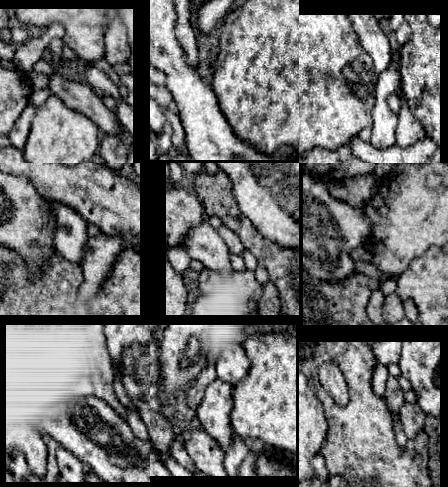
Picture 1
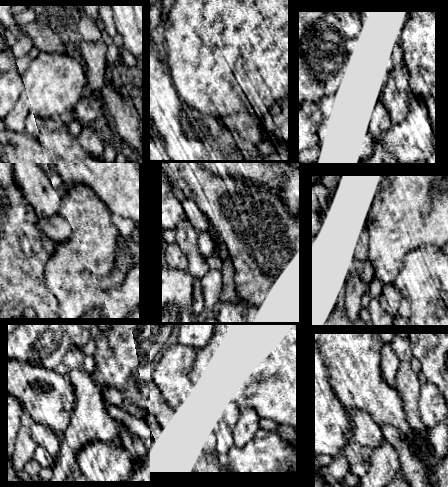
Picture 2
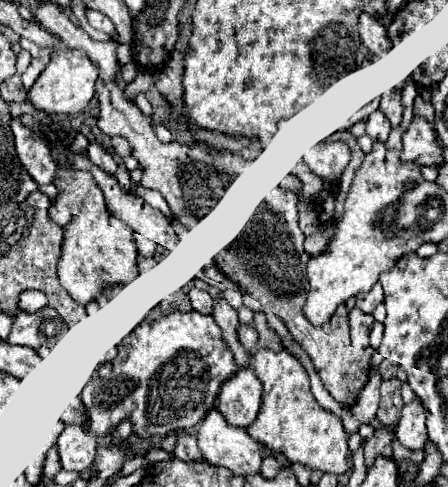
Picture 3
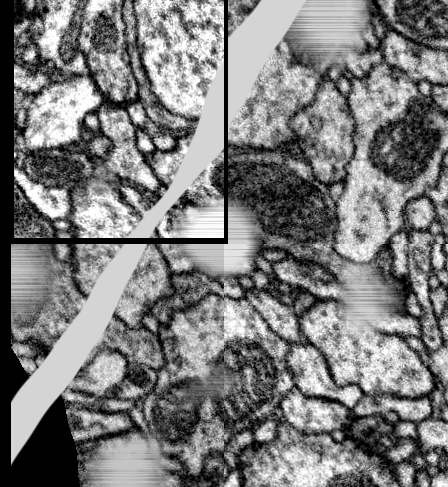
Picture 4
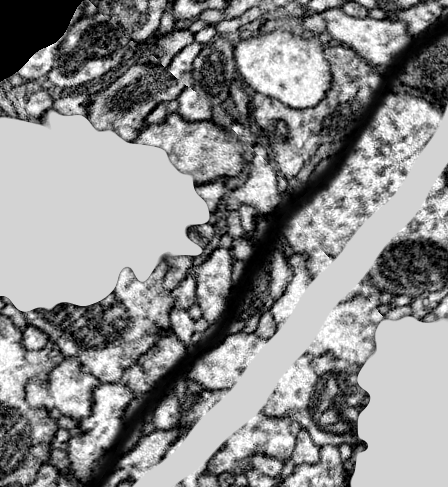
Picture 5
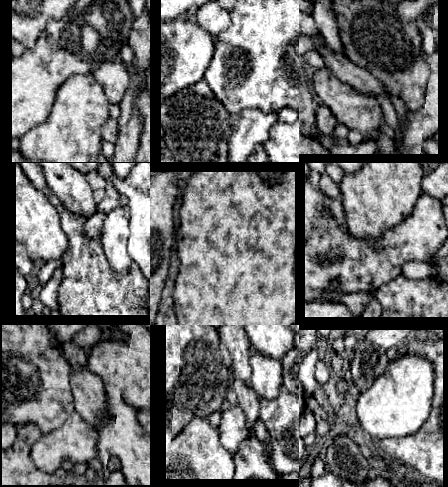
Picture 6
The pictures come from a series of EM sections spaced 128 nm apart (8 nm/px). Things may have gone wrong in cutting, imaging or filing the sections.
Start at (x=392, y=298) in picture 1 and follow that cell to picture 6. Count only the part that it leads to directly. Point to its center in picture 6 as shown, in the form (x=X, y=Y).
(x=113, y=75)

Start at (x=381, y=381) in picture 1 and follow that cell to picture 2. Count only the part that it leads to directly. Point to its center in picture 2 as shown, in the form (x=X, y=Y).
(x=390, y=360)

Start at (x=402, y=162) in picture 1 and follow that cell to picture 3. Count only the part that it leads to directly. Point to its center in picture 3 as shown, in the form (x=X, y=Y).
(x=419, y=145)

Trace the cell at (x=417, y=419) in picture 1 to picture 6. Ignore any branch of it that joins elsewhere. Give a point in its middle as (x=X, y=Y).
(x=116, y=233)

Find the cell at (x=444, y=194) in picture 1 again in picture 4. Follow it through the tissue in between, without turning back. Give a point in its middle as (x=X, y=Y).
(x=370, y=211)

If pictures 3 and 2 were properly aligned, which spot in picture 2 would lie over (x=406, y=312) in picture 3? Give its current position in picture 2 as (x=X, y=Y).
(x=430, y=316)

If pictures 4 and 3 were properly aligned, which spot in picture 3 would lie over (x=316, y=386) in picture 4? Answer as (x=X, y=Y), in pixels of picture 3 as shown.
(x=242, y=428)

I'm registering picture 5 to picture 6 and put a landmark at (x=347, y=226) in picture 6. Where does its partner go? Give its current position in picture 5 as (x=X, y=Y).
(x=137, y=132)

